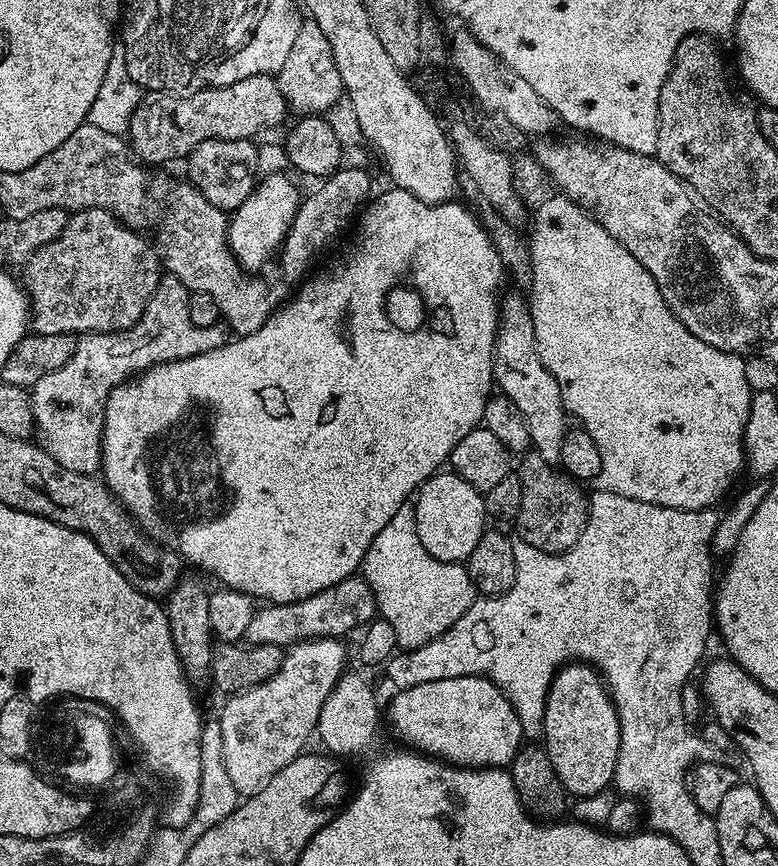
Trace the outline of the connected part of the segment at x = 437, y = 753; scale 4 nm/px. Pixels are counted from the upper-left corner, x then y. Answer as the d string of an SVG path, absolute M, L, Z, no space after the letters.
M459 676L442 678L438 682L422 682L418 686L401 688L395 695L388 704L388 712L386 708L387 727L388 724L392 727L393 734L404 743L401 745L425 756L439 758L462 768L504 768L511 765L525 739L514 706L496 683L485 676Z

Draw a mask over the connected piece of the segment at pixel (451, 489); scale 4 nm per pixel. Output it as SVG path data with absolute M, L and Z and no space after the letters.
M441 470L420 485L414 498L413 512L419 541L438 561L467 561L488 523L483 493L451 470Z

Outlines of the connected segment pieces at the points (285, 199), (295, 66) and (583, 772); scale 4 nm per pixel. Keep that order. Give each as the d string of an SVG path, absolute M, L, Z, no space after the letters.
M287 174L265 175L263 179L256 185L256 189L250 194L250 198L246 198L246 202L242 202L242 206L237 208L231 217L228 225L228 244L232 248L232 252L240 261L241 268L249 273L256 274L261 270L260 267L271 258L277 255L278 246L283 245L284 240L288 236L291 224L295 220L295 214L300 208L302 201L302 192L296 189L296 184Z
M310 18L301 23L298 38L294 38L294 46L290 46L286 66L282 66L278 79L289 109L296 114L327 113L327 108L334 107L345 95L342 74L338 74L330 42L322 32L322 26L318 26Z
M569 662L557 671L546 698L542 740L565 793L576 798L598 794L615 781L620 723L607 687L592 665Z

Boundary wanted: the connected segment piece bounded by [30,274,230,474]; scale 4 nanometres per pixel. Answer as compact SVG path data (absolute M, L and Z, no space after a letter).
M165 275L160 285L154 290L142 318L133 328L127 328L124 332L89 332L81 335L76 342L75 354L58 370L38 378L38 382L30 389L34 432L37 437L40 435L38 437L40 447L45 448L63 468L89 474L101 471L100 446L104 439L104 407L108 401L108 395L117 386L146 368L165 364L167 360L181 360L206 354L222 346L229 339L229 329L223 323L203 328L194 326L194 322L190 322L189 295L188 288L182 286L177 276Z

